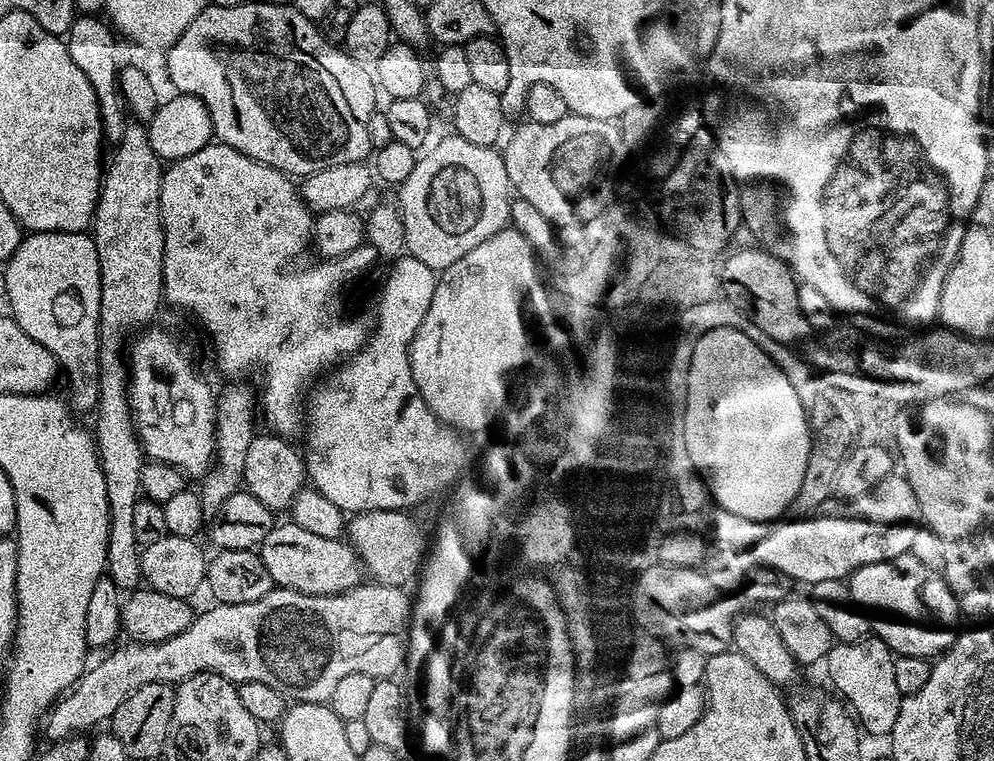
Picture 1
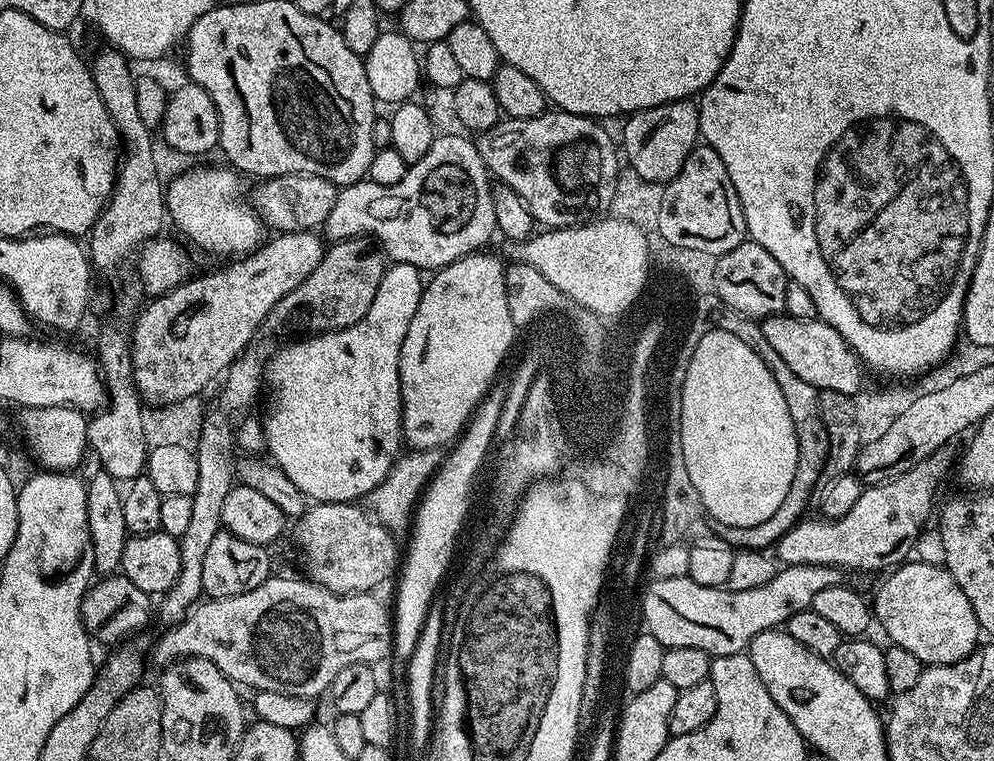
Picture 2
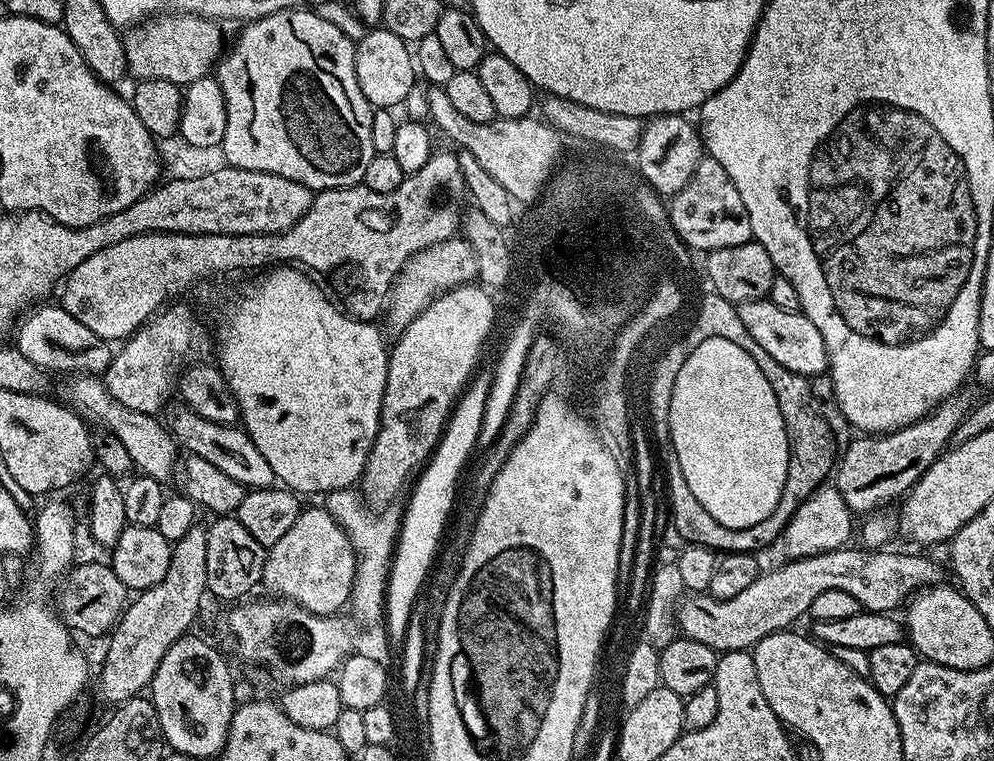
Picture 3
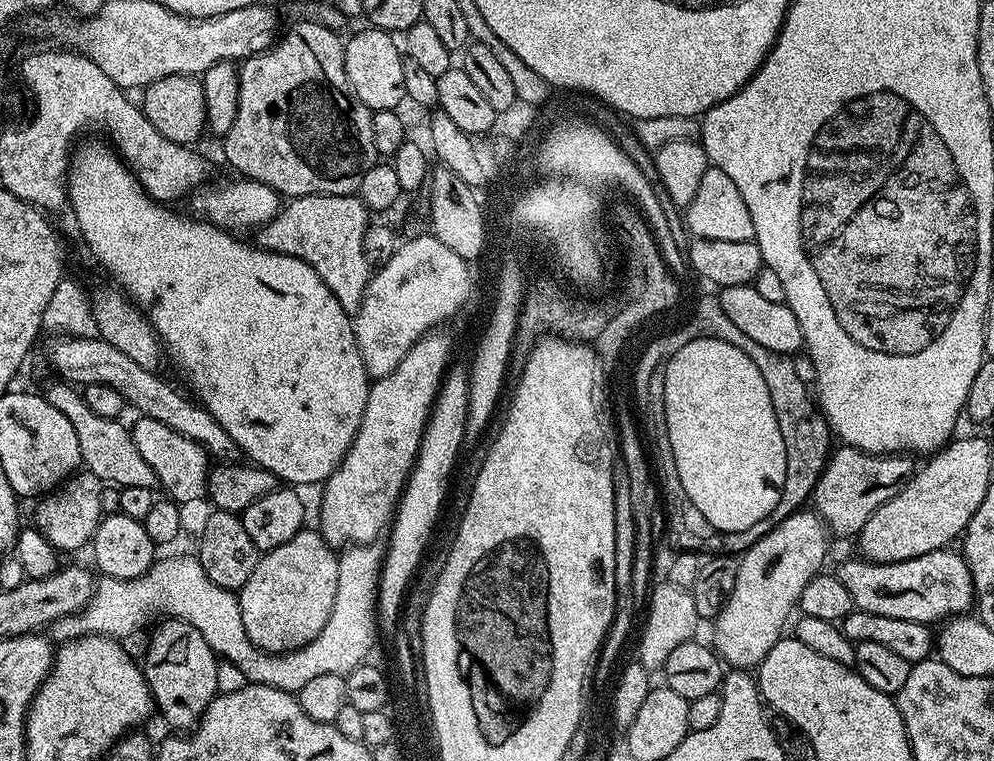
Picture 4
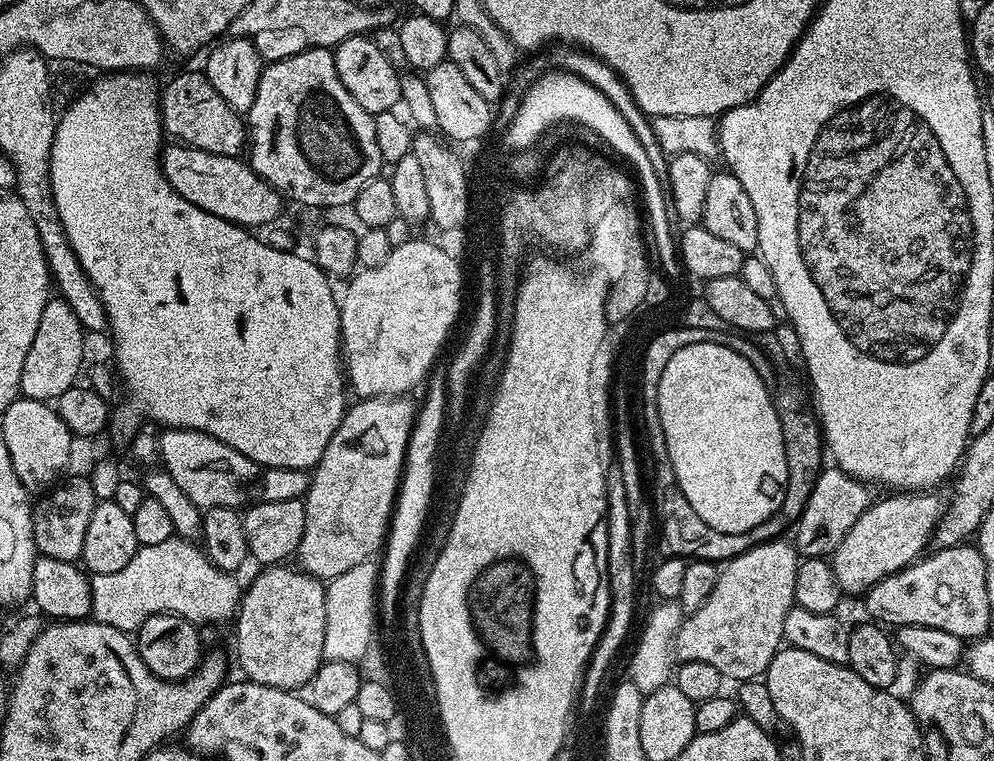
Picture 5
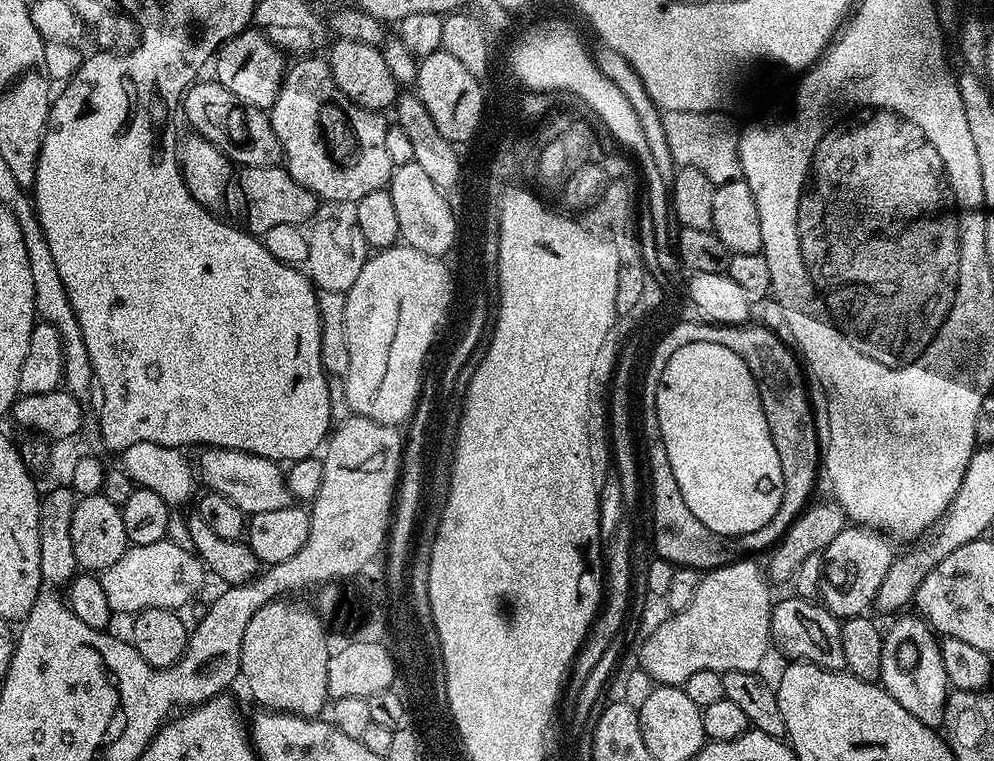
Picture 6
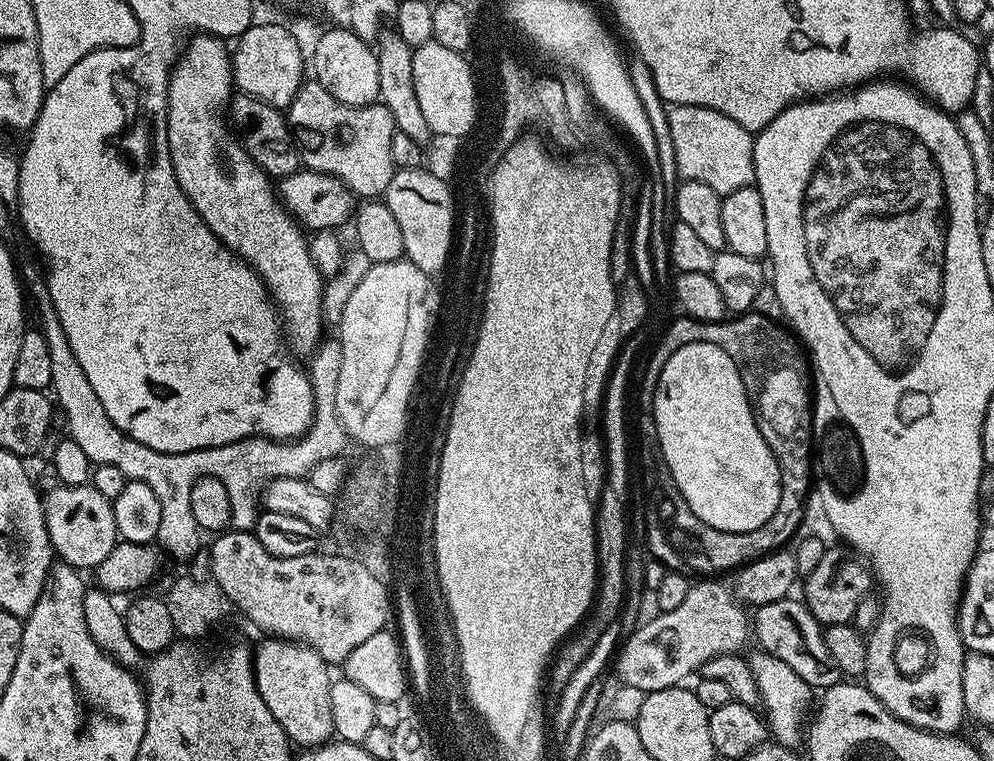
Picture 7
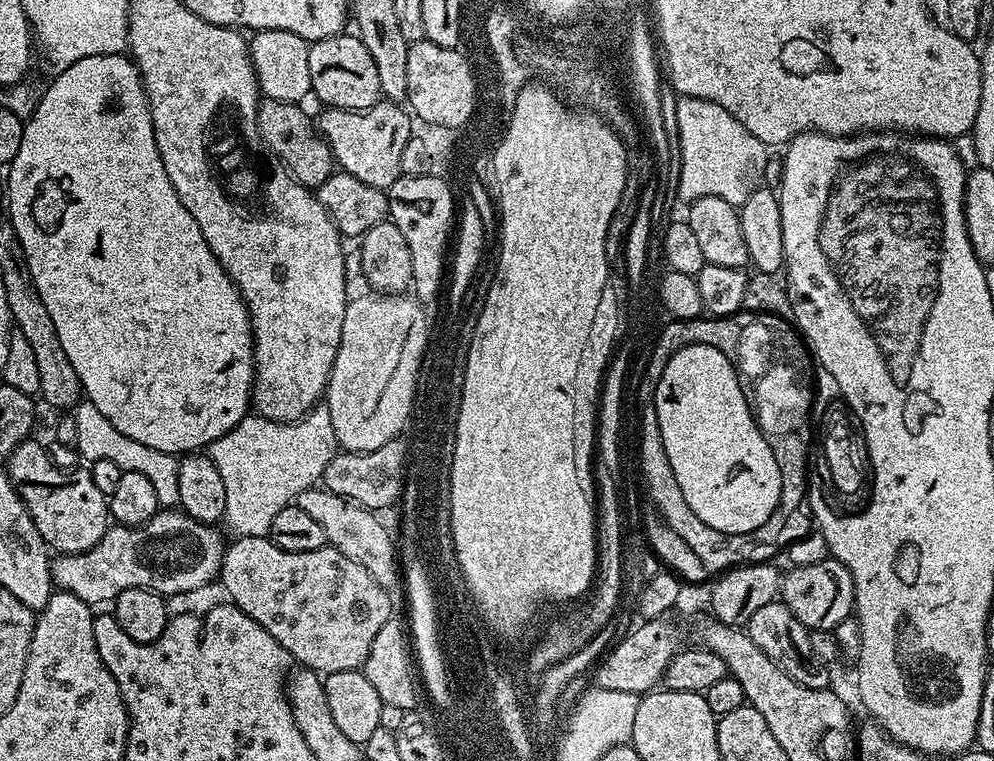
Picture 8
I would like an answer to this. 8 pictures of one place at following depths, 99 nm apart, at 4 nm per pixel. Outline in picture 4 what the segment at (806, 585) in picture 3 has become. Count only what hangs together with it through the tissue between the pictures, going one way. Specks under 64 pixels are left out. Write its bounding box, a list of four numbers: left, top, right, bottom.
[834,548,973,625]

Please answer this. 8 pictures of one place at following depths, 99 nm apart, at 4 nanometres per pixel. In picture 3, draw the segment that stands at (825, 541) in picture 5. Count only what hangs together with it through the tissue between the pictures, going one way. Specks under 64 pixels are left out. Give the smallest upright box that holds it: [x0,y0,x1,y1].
[834,394,970,514]

